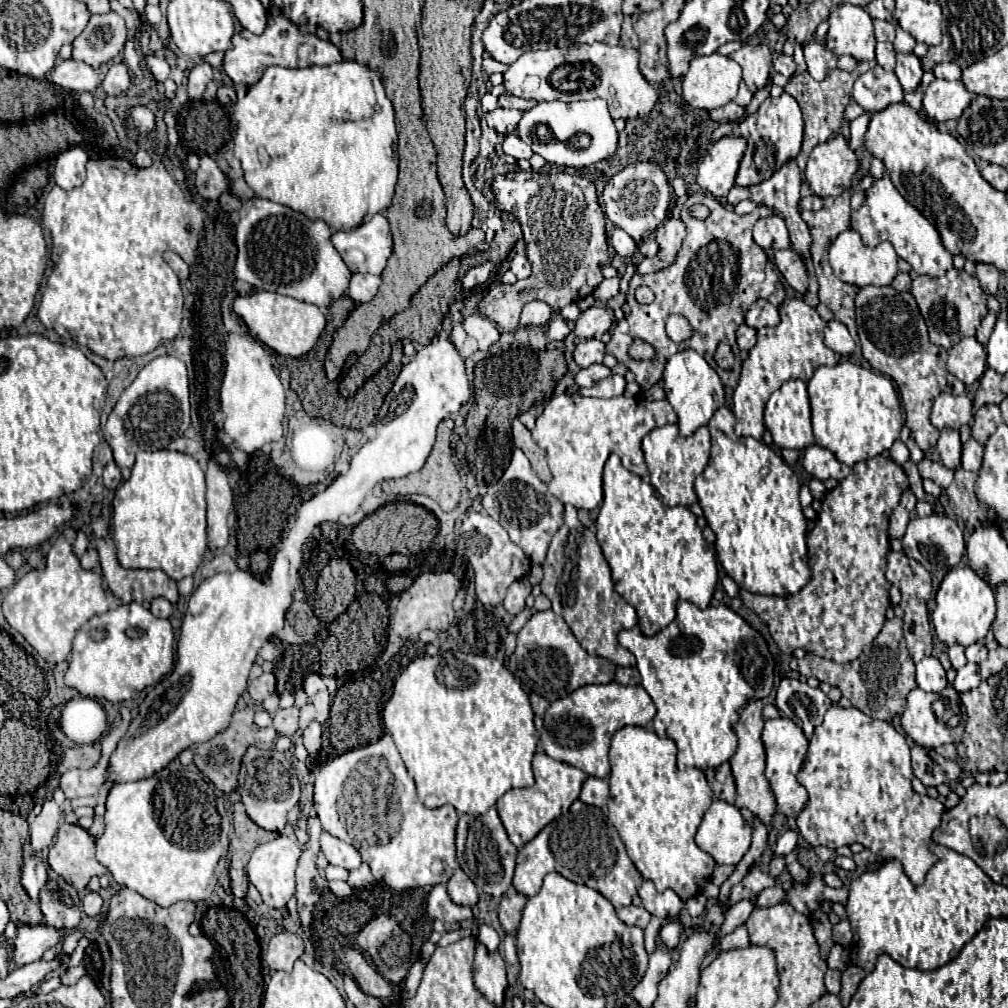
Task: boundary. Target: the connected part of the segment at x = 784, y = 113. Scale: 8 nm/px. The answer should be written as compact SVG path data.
M783 93L777 99L767 97L757 113L733 129L733 135L743 135L747 139L747 151L737 173L737 185L751 187L769 179L779 167L779 161L783 165L787 157L797 157L803 139L803 115L797 101L789 93Z

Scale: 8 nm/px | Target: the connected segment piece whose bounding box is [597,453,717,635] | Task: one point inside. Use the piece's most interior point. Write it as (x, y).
(658, 556)

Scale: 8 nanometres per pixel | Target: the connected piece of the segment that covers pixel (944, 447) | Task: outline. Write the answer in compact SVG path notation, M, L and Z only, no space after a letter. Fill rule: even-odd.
M941 429L941 437L937 441L935 451L941 457L941 463L949 469L957 469L961 465L961 441L959 431L955 429Z

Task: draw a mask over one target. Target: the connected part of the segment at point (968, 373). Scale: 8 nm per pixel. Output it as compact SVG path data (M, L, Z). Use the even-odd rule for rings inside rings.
M965 337L949 351L947 371L961 379L965 385L975 383L985 373L987 353L975 337Z

